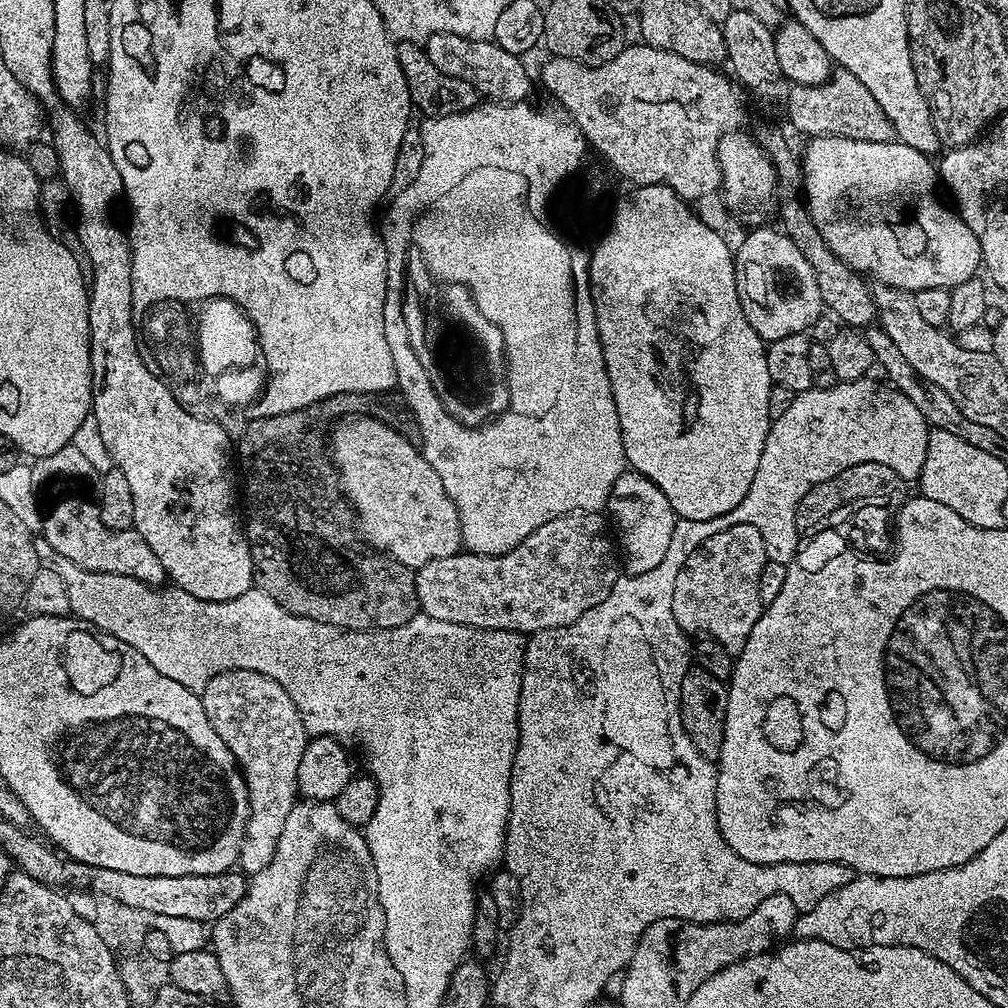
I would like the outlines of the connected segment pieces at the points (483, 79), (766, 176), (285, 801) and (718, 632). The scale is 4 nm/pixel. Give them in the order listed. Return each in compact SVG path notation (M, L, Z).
M439 32L429 40L423 41L423 48L428 51L430 62L462 82L470 82L481 97L498 104L519 104L529 99L532 92L532 80L528 77L528 68L520 56L515 56L492 40L471 40L458 34Z
M747 131L729 132L718 142L720 188L730 214L745 226L764 226L777 215L776 168Z
M226 670L214 674L210 682L206 682L203 692L199 693L202 706L206 710L206 718L210 726L226 742L230 754L234 754L236 765L246 782L248 791L248 825L244 831L244 841L238 850L236 863L239 871L251 874L270 866L274 858L274 850L278 850L278 838L282 838L282 830L286 827L286 817L298 802L298 762L302 762L302 750L306 750L310 739L308 731L302 726L302 718L298 714L298 706L290 702L287 688L280 681L266 678L266 674L258 674L258 670Z
M733 522L718 534L710 534L690 558L678 570L678 582L674 582L674 618L678 626L685 634L699 634L714 638L714 642L722 642L726 650L733 654L739 654L742 646L746 646L746 638L750 638L750 630L754 630L754 622L758 622L765 605L758 598L758 577L762 575L762 566L768 564L766 554L766 542L762 542L762 534L758 526L753 524L741 524Z

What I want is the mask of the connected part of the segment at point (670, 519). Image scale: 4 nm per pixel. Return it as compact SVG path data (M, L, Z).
M626 470L610 490L606 512L618 541L623 571L627 575L637 576L646 574L646 570L654 570L654 566L662 562L667 548L670 547L670 538L674 534L674 526L678 519L670 502L666 502L666 494L662 494L662 490L658 490L658 486L650 482L650 478Z

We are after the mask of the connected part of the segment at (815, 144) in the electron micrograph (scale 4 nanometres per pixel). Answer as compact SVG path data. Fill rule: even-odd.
M813 136L807 141L808 145L804 148L802 155L802 167L804 169L804 199L808 201L808 213L822 238L826 238L826 246L838 254L842 262L849 264L855 272L873 276L873 281L901 288L910 293L927 288L946 288L953 289L962 282L973 279L977 275L976 271L981 271L982 261L980 258L980 247L978 238L974 238L974 230L964 224L964 219L960 217L951 207L948 208L936 197L936 184L938 188L938 172L927 155L910 146L899 142L887 144L886 142L862 142L854 138L845 136Z

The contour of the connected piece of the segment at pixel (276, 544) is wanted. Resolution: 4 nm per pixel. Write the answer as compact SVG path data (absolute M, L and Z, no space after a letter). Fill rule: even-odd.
M395 391L390 392L343 392L342 394L334 394L330 398L322 398L318 402L314 402L310 406L302 406L302 410L294 410L293 412L287 412L286 414L274 414L270 418L258 418L257 420L248 420L244 425L244 432L238 437L238 468L244 471L244 492L242 488L242 504L248 507L248 520L246 516L246 535L248 538L248 545L250 546L250 558L252 559L252 582L255 587L260 588L266 594L270 594L270 598L274 598L274 602L278 602L278 606L282 606L290 614L295 616L301 616L302 618L310 618L314 622L322 622L323 624L329 624L334 626L338 630L351 630L353 632L366 632L369 630L375 630L377 628L393 628L394 626L402 626L406 622L410 622L410 618L414 618L420 612L420 603L418 602L418 590L416 589L416 573L413 569L402 566L402 562L398 562L394 557L387 556L384 552L378 552L375 548L369 546L362 539L357 525L354 523L354 513L352 511L352 505L348 503L348 498L344 494L343 487L340 483L340 475L336 472L336 466L332 463L329 456L330 448L330 429L333 427L334 422L339 422L345 418L351 417L353 414L357 416L374 416L378 420L383 420L386 424L391 424L404 436L407 436L409 440L416 442L420 438L420 427L418 422L414 418L414 414L410 410L410 406L402 399L398 399Z

